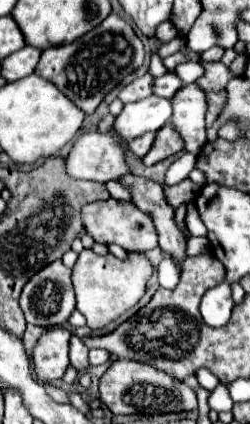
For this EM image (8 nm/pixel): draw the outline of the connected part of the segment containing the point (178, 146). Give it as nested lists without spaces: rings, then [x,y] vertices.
[[[166,123],[166,125],[158,131],[156,141],[154,141],[150,153],[148,153],[142,161],[144,161],[144,165],[150,167],[150,165],[154,165],[154,163],[158,163],[158,161],[162,161],[162,159],[166,159],[166,157],[170,157],[170,155],[180,153],[182,149],[184,149],[182,137],[178,137],[178,131],[172,127],[172,123]]]

